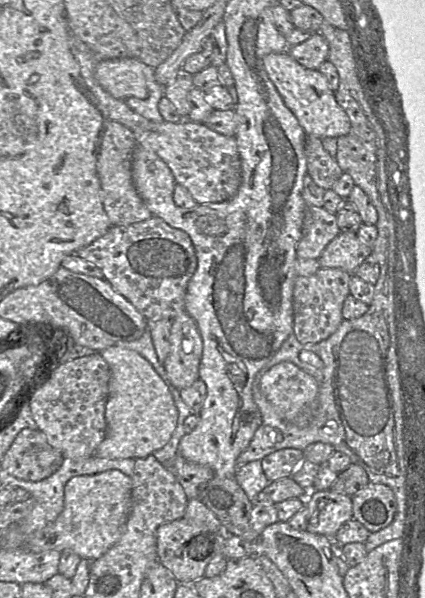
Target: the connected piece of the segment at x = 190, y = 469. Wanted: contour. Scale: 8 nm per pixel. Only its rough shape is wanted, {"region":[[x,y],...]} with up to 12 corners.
{"region":[[173,460],[173,473],[188,499],[214,477],[211,468]]}

